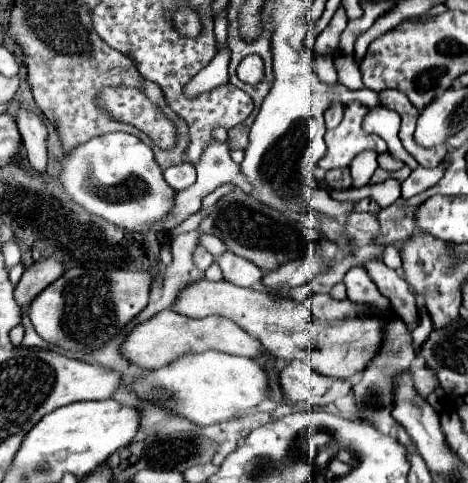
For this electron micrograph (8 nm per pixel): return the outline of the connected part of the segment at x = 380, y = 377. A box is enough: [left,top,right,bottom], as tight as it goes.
[352,317,416,445]

